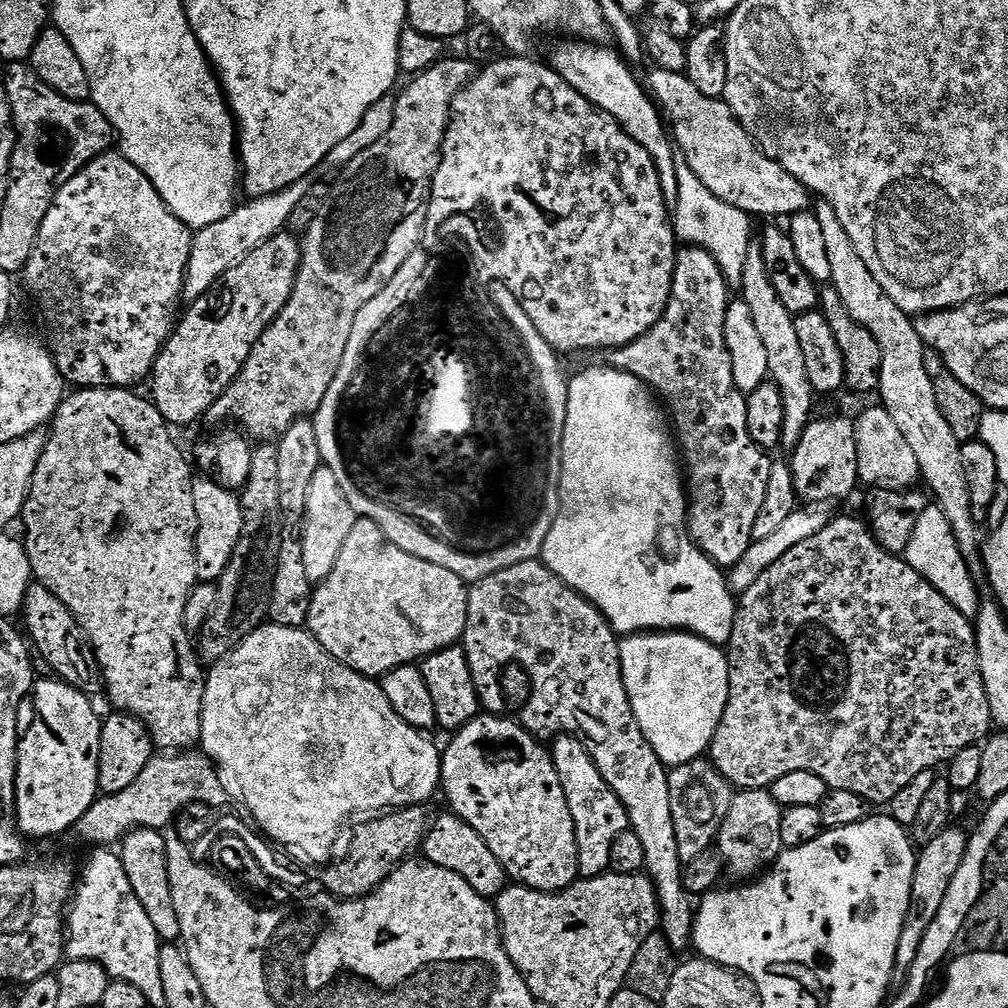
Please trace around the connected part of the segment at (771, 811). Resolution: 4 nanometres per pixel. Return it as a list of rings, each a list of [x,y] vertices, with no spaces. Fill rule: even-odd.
[[[750,788],[737,791],[733,795],[730,814],[726,814],[726,822],[722,822],[718,851],[724,859],[725,869],[736,876],[755,877],[775,864],[785,847],[782,842],[782,809],[771,791]]]

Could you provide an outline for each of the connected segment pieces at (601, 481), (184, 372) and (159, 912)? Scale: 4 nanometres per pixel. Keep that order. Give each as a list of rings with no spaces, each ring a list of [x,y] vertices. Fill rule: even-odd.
[[[588,368],[568,381],[569,402],[566,406],[565,434],[562,435],[561,446],[561,482],[560,509],[556,515],[550,534],[546,534],[542,563],[548,567],[566,586],[580,592],[595,608],[608,619],[608,625],[618,634],[639,634],[641,632],[691,632],[701,636],[717,646],[727,645],[730,634],[734,630],[737,597],[728,584],[725,569],[718,567],[701,548],[692,541],[692,533],[688,530],[688,497],[686,495],[686,476],[682,471],[682,456],[674,439],[673,429],[662,411],[661,405],[654,399],[648,385],[634,374],[619,372],[617,368]]]
[[[287,230],[278,233],[274,238],[262,242],[258,250],[242,258],[236,268],[231,268],[224,275],[221,288],[206,290],[206,294],[187,305],[188,313],[179,317],[163,350],[156,355],[156,363],[150,373],[150,399],[169,426],[192,424],[200,419],[203,421],[214,402],[218,402],[218,398],[222,398],[225,390],[236,381],[238,374],[244,369],[246,358],[250,358],[262,334],[271,326],[274,318],[282,314],[286,302],[290,302],[290,294],[294,290],[294,282],[300,269],[301,247],[301,241],[293,233]]]
[[[136,828],[128,833],[118,844],[118,855],[126,870],[126,878],[130,878],[130,886],[138,902],[142,902],[142,910],[150,917],[154,930],[158,930],[161,941],[176,942],[180,939],[178,913],[174,910],[174,898],[170,894],[170,872],[166,870],[165,833],[159,828]]]

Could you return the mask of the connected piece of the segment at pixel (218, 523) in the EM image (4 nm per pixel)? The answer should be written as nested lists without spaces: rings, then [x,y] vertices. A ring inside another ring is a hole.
[[[207,478],[192,481],[194,514],[196,515],[196,565],[197,581],[201,584],[216,584],[230,566],[238,538],[242,538],[242,506],[237,493],[224,488],[218,482]]]

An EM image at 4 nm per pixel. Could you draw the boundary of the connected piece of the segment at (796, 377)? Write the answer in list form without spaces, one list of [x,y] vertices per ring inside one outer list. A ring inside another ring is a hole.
[[[752,242],[749,246],[740,288],[746,306],[750,306],[750,314],[754,314],[754,327],[758,329],[758,334],[766,349],[766,366],[771,383],[776,384],[782,394],[782,410],[784,411],[782,444],[785,449],[791,450],[796,447],[797,442],[814,419],[814,413],[812,413],[814,393],[810,386],[810,374],[806,374],[806,357],[802,355],[802,345],[798,342],[796,317],[790,310],[786,310],[786,306],[782,306],[774,285],[770,283],[770,274],[766,274],[766,262],[759,243]]]

